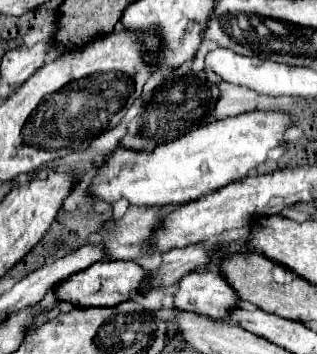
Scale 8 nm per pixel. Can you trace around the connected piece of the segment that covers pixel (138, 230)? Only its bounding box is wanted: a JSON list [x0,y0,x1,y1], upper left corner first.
[82,206,162,270]

